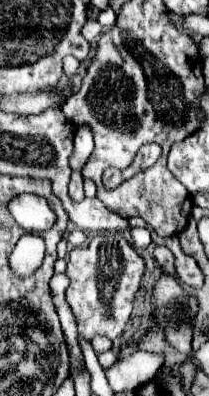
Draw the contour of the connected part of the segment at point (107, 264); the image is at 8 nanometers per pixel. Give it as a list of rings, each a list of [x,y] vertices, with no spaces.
[[[105,233],[93,237],[87,245],[75,247],[69,255],[67,275],[71,285],[67,289],[67,303],[75,315],[77,329],[85,339],[105,335],[115,339],[123,333],[133,309],[133,295],[139,289],[145,263],[121,233]]]

